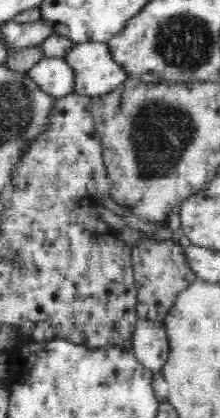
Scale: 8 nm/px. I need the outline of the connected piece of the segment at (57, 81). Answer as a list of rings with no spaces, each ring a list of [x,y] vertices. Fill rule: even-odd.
[[[43,57],[28,73],[43,90],[54,97],[74,93],[74,68],[63,57]]]

